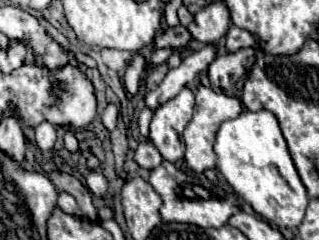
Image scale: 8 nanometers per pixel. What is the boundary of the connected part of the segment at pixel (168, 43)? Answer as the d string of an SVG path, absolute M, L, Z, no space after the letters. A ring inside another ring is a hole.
M175 26L175 28L167 28L161 36L157 36L155 42L153 42L153 48L155 48L155 50L159 50L159 48L179 50L179 48L183 48L189 40L191 40L191 34L187 32L187 28L185 28L185 26Z

